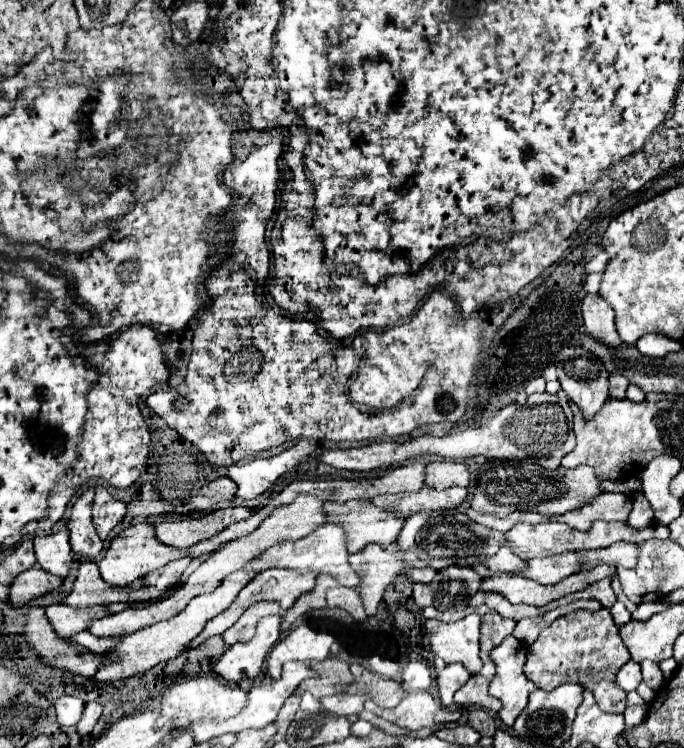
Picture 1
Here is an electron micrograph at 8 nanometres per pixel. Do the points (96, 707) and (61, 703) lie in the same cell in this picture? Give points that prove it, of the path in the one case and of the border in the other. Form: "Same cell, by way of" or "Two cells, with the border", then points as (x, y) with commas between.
Two cells, with the border (76, 726), (80, 723), (80, 720), (82, 719), (82, 714), (85, 710), (85, 703)

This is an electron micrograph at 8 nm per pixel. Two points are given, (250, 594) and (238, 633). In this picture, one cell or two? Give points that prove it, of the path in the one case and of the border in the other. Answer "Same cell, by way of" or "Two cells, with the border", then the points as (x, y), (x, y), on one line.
Two cells, with the border (222, 635), (257, 601), (276, 601), (280, 603), (281, 609)

